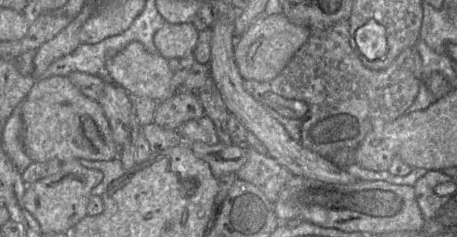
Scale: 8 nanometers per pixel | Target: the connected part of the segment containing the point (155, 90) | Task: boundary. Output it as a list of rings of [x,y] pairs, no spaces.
[[[138,41],[129,43],[122,51],[108,59],[105,68],[113,82],[122,86],[130,96],[146,96],[161,103],[180,91],[172,84],[173,72],[168,59],[159,53],[148,52]]]

